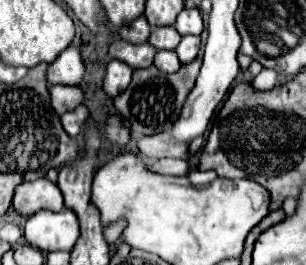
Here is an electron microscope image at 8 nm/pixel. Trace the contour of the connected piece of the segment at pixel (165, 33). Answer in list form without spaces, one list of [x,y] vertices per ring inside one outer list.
[[[162,26],[162,28],[152,28],[148,42],[158,50],[176,50],[180,38],[182,36],[176,32],[174,26]]]

